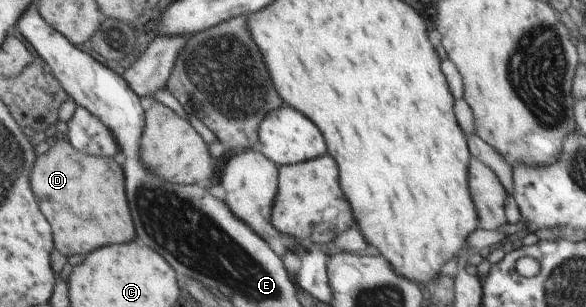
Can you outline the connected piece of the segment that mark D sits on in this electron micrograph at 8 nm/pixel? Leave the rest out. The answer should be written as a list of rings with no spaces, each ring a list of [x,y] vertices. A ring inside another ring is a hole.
[[[67,139],[56,140],[51,144],[48,151],[38,155],[31,169],[29,181],[31,189],[41,210],[47,218],[49,225],[53,227],[55,235],[54,247],[62,254],[89,253],[101,245],[111,243],[125,243],[135,237],[129,203],[125,197],[125,176],[124,171],[115,162],[113,157],[99,157],[86,154],[75,149]]]

